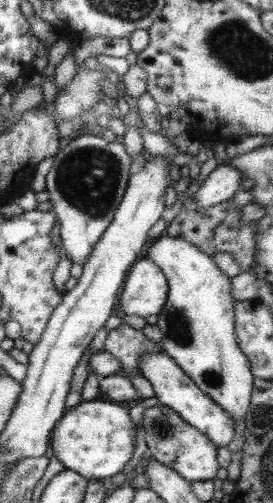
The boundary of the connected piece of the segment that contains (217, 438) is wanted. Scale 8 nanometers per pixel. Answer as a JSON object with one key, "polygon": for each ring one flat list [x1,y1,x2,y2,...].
{"polygon":[[162,349,156,353,140,356,138,368,139,375,144,377,152,386,153,402,175,410,188,425,195,427,207,438,211,438,211,442,216,446,227,446,232,440,232,437,236,436,234,434,234,421,230,414,222,409,218,403,212,401,211,398,183,372,183,369,180,369,180,366,175,360,166,352,162,351]]}

